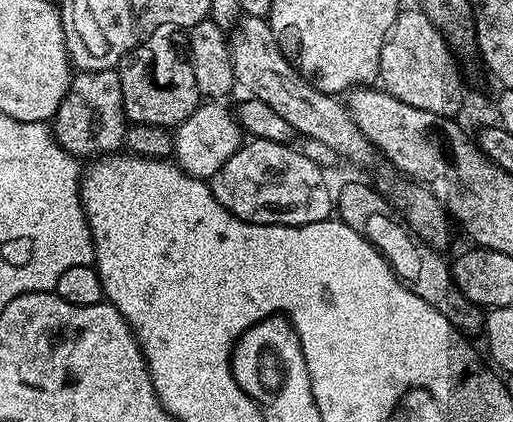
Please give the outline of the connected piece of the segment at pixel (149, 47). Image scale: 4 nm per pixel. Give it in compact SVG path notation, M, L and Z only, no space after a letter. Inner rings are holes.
M156 39L152 44L141 42L132 50L124 54L124 59L118 64L120 80L122 81L122 105L124 115L128 118L129 124L141 123L142 125L158 125L175 129L180 126L194 109L199 107L202 96L198 85L194 81L194 69L186 61L175 63L172 60L172 47L164 39Z

